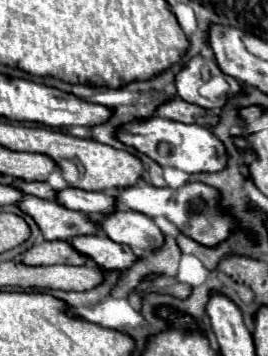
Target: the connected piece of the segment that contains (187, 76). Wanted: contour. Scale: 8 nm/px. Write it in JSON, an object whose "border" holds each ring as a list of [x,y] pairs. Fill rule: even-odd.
{"border":[[[195,56],[191,58],[191,62],[177,74],[175,78],[175,86],[177,86],[177,94],[179,98],[183,98],[185,102],[191,102],[191,104],[197,104],[201,108],[217,108],[221,104],[217,102],[211,102],[209,98],[203,98],[199,94],[199,88],[205,84],[203,80],[203,66],[205,66],[205,60],[201,56]]]}

